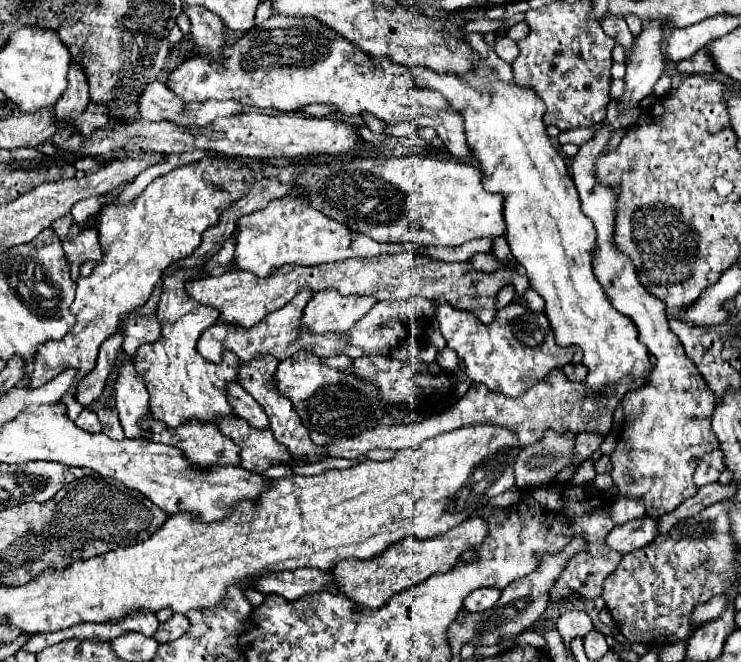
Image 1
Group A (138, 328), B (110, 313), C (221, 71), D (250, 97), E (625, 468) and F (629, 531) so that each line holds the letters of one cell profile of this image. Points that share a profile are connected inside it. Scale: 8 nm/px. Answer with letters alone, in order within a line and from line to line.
A
B
C D
E
F

